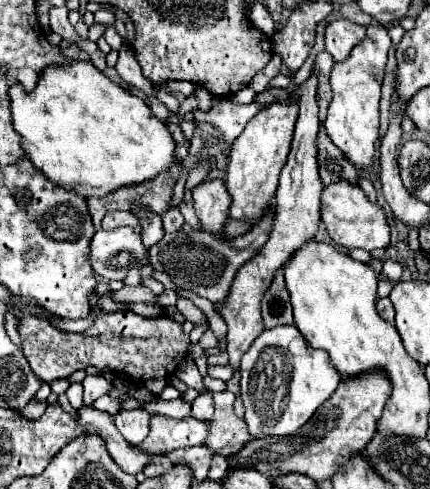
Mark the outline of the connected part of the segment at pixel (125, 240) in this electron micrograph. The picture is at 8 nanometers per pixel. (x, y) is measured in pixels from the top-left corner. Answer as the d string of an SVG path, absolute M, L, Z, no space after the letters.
M126 228L116 230L98 230L90 244L90 264L94 272L106 280L124 280L126 268L112 266L112 258L118 252L130 252L136 262L142 262L148 258L148 248L142 244L142 232Z

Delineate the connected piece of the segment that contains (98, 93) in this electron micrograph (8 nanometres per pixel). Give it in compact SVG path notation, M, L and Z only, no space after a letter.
M66 58L64 64L50 64L46 70L42 70L32 92L26 92L20 84L14 84L10 86L8 94L12 126L20 136L20 144L28 160L40 168L50 178L50 182L74 190L84 198L106 196L120 186L150 180L160 172L170 170L170 166L176 162L174 140L166 124L162 124L152 114L150 106L142 98L112 82L90 60Z

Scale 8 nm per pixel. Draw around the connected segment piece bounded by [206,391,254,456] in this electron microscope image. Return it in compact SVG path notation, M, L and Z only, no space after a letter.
M214 392L215 411L210 420L210 436L206 446L212 448L216 454L230 456L244 448L252 438L248 434L248 426L242 418L238 418L233 410L236 396L229 392Z

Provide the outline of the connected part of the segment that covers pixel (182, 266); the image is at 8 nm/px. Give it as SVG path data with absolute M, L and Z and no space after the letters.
M274 208L268 210L252 232L242 234L234 240L222 240L202 230L178 230L172 234L164 234L164 238L150 248L150 264L154 266L154 270L166 272L178 288L192 290L194 294L204 296L212 302L222 302L232 286L238 268L244 262L252 260L256 250L266 244L268 234L272 232L272 222L276 218L274 214Z

